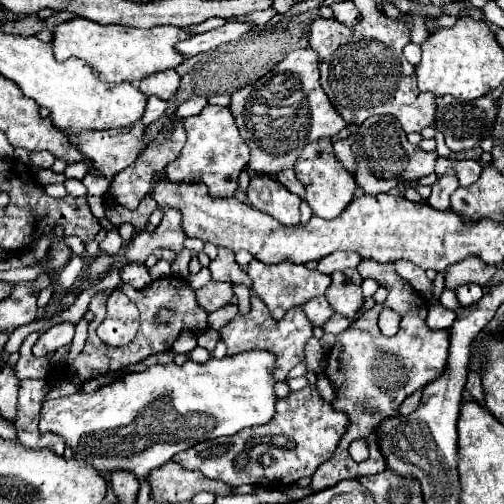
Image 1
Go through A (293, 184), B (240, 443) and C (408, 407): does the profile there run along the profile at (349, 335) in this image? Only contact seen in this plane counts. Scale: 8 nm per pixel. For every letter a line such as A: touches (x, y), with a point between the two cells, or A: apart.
A: apart
B: touches (339, 441)
C: touches (405, 398)

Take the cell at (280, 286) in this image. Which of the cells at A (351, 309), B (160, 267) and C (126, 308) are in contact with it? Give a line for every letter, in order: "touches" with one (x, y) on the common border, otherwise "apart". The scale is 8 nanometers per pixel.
A: touches (329, 285)
B: apart
C: apart

